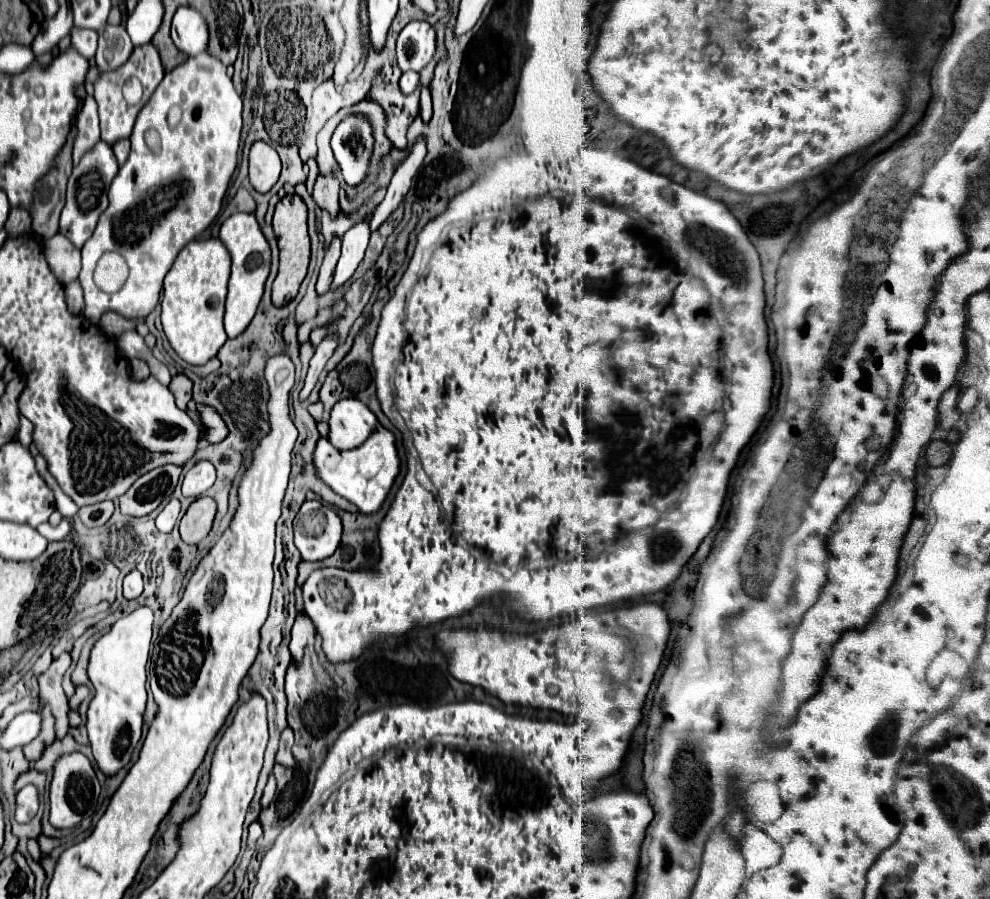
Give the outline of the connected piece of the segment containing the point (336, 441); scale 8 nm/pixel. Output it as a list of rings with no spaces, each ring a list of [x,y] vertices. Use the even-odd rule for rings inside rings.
[[[346,398],[332,408],[328,440],[338,450],[352,450],[364,444],[364,440],[376,430],[376,426],[378,418],[372,410],[368,410],[366,404],[356,398]]]

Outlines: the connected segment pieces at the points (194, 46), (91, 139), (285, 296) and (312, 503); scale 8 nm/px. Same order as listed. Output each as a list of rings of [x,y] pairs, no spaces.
[[[190,6],[178,8],[172,20],[172,40],[176,48],[188,56],[204,52],[208,46],[208,26],[204,24],[204,16]]]
[[[86,96],[82,110],[78,114],[78,136],[74,140],[74,166],[80,162],[80,158],[94,148],[94,144],[100,140],[100,126],[98,126],[98,112],[96,112],[96,100],[92,96]]]
[[[298,194],[284,196],[276,204],[272,226],[274,226],[276,238],[278,238],[278,248],[280,248],[280,272],[278,272],[278,276],[274,280],[274,286],[272,286],[272,302],[274,302],[274,306],[284,306],[298,294],[298,288],[300,288],[304,276],[306,276],[308,262],[310,262],[308,208],[306,208],[304,200]]]
[[[306,500],[294,518],[294,536],[302,560],[324,560],[340,544],[342,520],[330,506],[318,500]]]

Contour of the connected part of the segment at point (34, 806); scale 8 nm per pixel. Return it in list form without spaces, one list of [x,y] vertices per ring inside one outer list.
[[[24,786],[16,796],[16,820],[18,822],[30,822],[38,812],[38,788],[36,786]]]

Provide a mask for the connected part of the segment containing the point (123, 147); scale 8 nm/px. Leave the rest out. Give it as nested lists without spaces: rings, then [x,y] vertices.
[[[120,140],[120,142],[116,142],[116,144],[112,146],[112,150],[114,150],[116,158],[118,158],[118,164],[122,166],[122,164],[126,162],[128,154],[130,154],[130,140]]]

